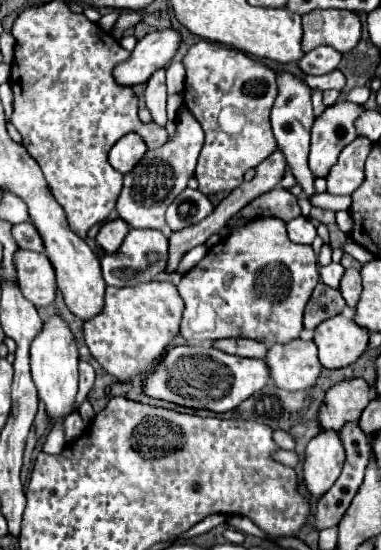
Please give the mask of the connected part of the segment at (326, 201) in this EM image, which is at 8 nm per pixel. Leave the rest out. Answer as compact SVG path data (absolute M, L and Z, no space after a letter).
M314 194L308 198L312 206L328 208L328 210L348 210L350 196L330 196L330 194Z

